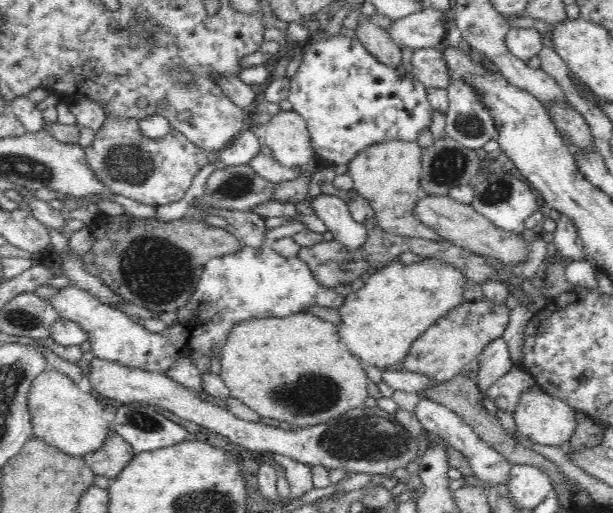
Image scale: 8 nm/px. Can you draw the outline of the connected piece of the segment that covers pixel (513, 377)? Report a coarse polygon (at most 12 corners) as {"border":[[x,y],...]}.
{"border":[[517,363],[496,380],[480,403],[489,399],[513,415],[521,394],[535,379]]}

